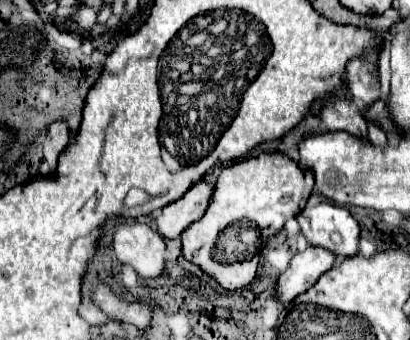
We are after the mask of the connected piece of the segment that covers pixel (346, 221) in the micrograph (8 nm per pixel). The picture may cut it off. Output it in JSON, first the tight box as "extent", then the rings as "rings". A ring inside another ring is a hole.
{"extent":[295,201,359,259],"rings":[[[323,201],[315,207],[305,207],[295,219],[309,245],[321,245],[339,259],[357,253],[359,223],[345,207]]]}

